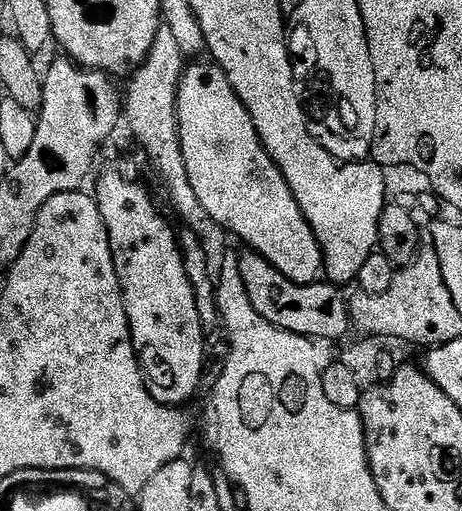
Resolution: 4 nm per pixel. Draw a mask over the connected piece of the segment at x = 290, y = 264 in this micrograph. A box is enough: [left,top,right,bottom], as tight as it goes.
[178,63,324,285]

